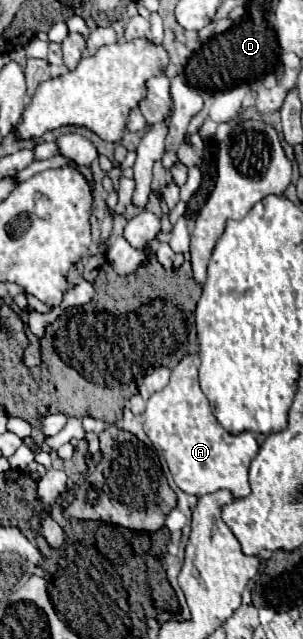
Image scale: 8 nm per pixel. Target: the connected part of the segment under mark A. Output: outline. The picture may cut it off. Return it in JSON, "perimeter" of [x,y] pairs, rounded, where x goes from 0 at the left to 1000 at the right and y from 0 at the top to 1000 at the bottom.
{"perimeter":[[[657,554],[604,557],[604,563],[564,579],[558,601],[538,610],[498,617],[472,648],[479,676],[512,704],[538,707],[571,751],[604,770],[670,776],[743,764],[776,779],[802,779],[822,773],[815,736],[828,717],[855,704],[855,695],[828,676],[756,679],[736,667],[723,667],[677,617],[657,607],[657,570]]]}

